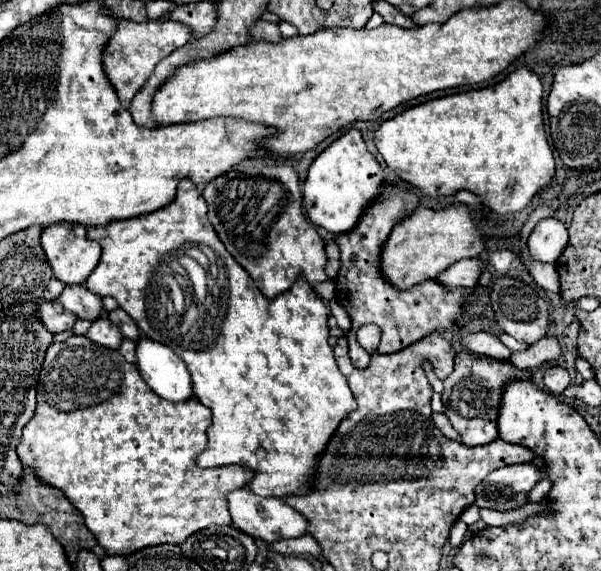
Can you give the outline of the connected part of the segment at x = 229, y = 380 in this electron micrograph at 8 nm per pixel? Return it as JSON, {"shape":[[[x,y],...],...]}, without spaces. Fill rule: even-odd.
{"shape":[[[183,178],[179,182],[177,196],[175,196],[175,200],[171,204],[167,204],[167,206],[151,212],[151,214],[137,216],[133,220],[119,220],[119,222],[111,222],[107,226],[93,226],[93,228],[89,228],[87,236],[93,238],[93,240],[97,240],[101,244],[101,248],[103,248],[103,254],[101,254],[101,260],[99,260],[97,268],[91,272],[91,276],[85,282],[87,288],[93,294],[99,294],[99,296],[113,296],[117,300],[117,304],[137,322],[139,330],[147,338],[151,338],[155,342],[161,342],[161,344],[169,346],[171,350],[175,350],[175,354],[185,362],[185,366],[187,366],[187,370],[191,374],[195,396],[199,398],[199,402],[203,402],[205,406],[209,406],[211,412],[213,412],[213,422],[207,428],[209,444],[207,444],[207,450],[197,458],[197,464],[201,468],[225,466],[225,464],[241,464],[241,466],[251,468],[255,472],[255,476],[249,482],[249,488],[251,488],[251,492],[255,492],[259,496],[305,494],[305,490],[309,488],[309,478],[315,472],[315,466],[313,466],[315,464],[315,458],[323,452],[327,440],[331,438],[331,434],[339,426],[339,422],[351,410],[355,410],[355,398],[353,398],[353,394],[349,390],[349,384],[347,384],[345,376],[341,374],[341,370],[335,364],[331,346],[327,344],[327,338],[329,338],[327,308],[325,308],[323,300],[315,294],[315,290],[309,286],[309,282],[303,280],[303,278],[297,278],[295,286],[291,286],[289,292],[283,292],[277,298],[267,300],[265,294],[261,294],[261,290],[253,282],[253,278],[249,278],[249,272],[243,266],[239,266],[235,262],[235,258],[225,250],[223,242],[219,240],[217,232],[213,230],[213,226],[207,220],[207,202],[205,202],[201,190],[189,178]],[[185,260],[193,260],[193,262],[197,262],[205,270],[205,280],[201,284],[193,284],[191,272],[185,268]]]}

